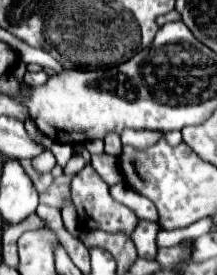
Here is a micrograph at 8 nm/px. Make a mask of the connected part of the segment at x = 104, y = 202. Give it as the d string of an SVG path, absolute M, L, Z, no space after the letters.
M85 166L79 174L73 176L71 180L71 200L77 208L77 216L79 216L79 228L83 230L103 230L103 232L123 232L127 236L133 234L133 230L139 224L139 218L135 216L135 212L131 212L127 206L123 206L121 202L115 202L109 194L109 186L99 178L99 174L95 174L95 170L91 170L91 166Z

